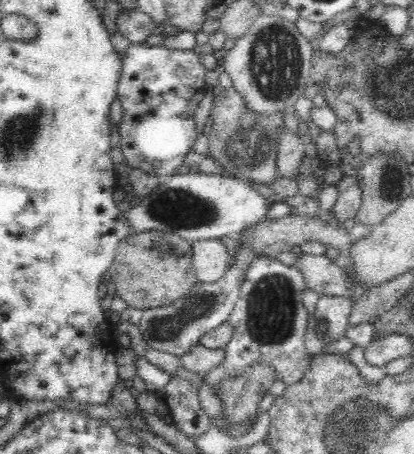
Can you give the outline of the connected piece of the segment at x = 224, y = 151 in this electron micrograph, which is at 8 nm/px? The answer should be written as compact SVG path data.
M233 88L224 89L213 99L207 134L208 155L224 169L224 175L236 178L248 185L251 182L271 183L278 177L276 154L277 141L286 129L282 122L282 111L259 115L247 110L241 95Z

